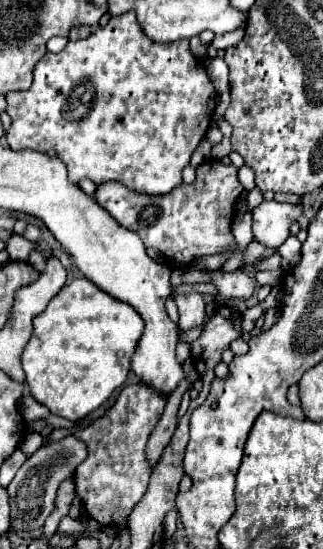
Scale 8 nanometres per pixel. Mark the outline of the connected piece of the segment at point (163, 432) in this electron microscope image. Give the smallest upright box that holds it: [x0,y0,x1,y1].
[145,376,191,466]

